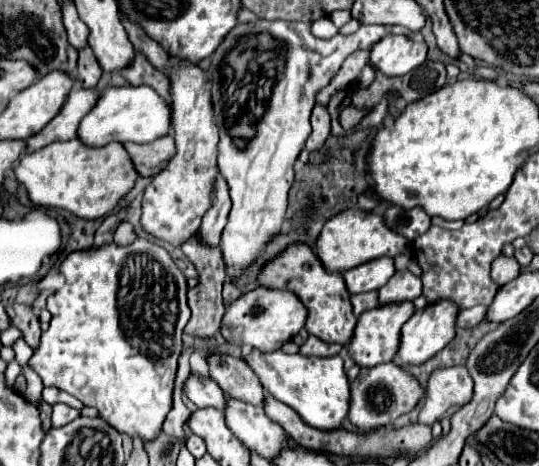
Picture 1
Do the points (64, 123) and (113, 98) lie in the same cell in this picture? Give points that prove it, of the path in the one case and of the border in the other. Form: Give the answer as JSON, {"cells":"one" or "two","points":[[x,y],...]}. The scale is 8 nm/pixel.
{"cells":"two","points":[[78,137],[81,120],[84,120],[84,117],[95,107],[102,92]]}

